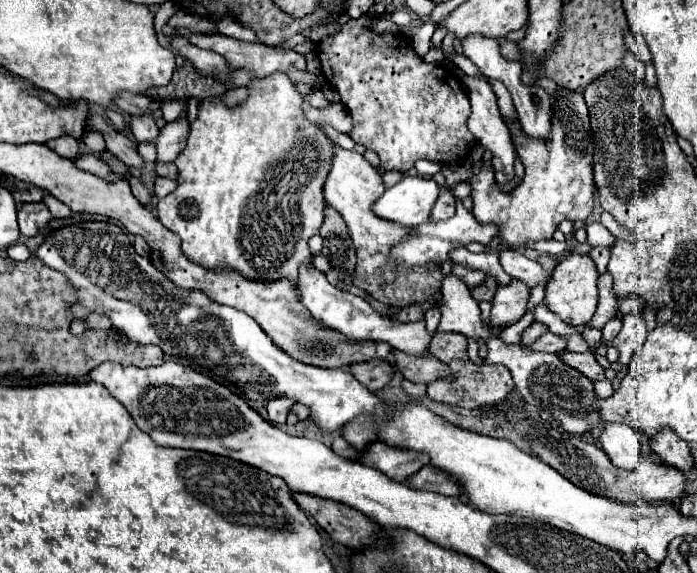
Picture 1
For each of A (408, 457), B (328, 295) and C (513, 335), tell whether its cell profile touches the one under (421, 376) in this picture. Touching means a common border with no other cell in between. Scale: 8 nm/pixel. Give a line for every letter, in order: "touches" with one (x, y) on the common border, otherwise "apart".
A: apart
B: touches (411, 354)
C: apart

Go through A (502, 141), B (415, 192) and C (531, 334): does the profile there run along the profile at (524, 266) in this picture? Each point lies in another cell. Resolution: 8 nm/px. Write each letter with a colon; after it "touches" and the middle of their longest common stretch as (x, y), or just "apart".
A: apart
B: apart
C: apart

